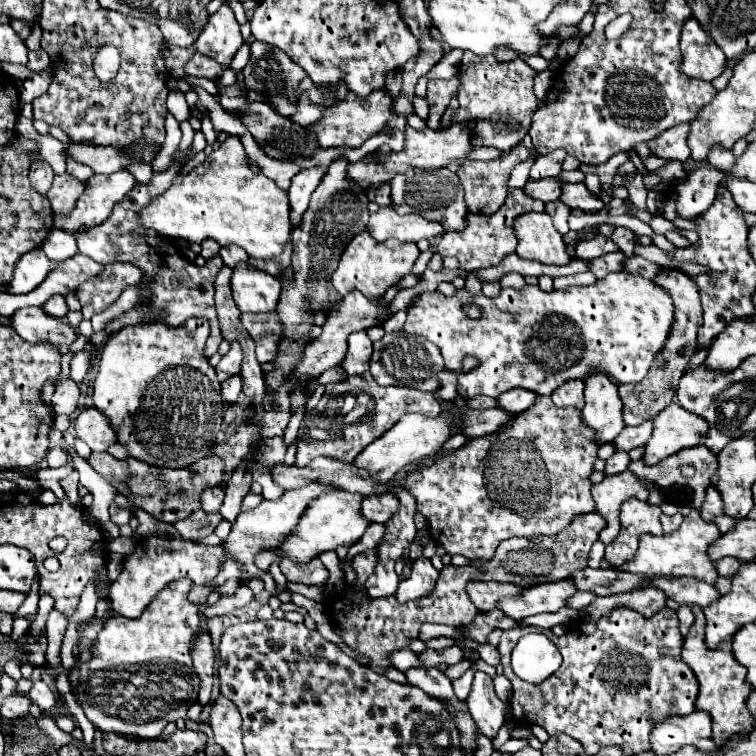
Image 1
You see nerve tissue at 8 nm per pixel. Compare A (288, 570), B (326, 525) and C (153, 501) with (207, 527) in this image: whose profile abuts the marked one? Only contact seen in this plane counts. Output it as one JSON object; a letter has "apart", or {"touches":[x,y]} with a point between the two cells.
{"A":"apart","B":"apart","C":{"touches":[187,517]}}

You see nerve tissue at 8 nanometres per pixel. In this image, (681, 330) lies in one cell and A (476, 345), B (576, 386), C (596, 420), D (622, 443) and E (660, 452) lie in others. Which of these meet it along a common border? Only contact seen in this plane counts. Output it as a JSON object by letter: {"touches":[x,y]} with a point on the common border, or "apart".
{"A":{"touches":[669,332]},"B":"apart","C":{"touches":[622,404]},"D":{"touches":[639,424]},"E":{"touches":[663,408]}}

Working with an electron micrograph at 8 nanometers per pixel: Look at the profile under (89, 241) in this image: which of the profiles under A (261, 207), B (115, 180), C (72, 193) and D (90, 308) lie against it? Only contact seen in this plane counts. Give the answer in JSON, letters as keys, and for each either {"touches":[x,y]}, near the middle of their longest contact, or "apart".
{"A":{"touches":[149,204]},"B":{"touches":[111,210]},"C":"apart","D":{"touches":[131,263]}}

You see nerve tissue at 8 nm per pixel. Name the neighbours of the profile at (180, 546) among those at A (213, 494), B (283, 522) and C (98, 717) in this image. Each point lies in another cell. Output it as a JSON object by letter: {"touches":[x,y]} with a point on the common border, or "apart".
{"A":"apart","B":{"touches":[218,570]},"C":{"touches":[159,592]}}

